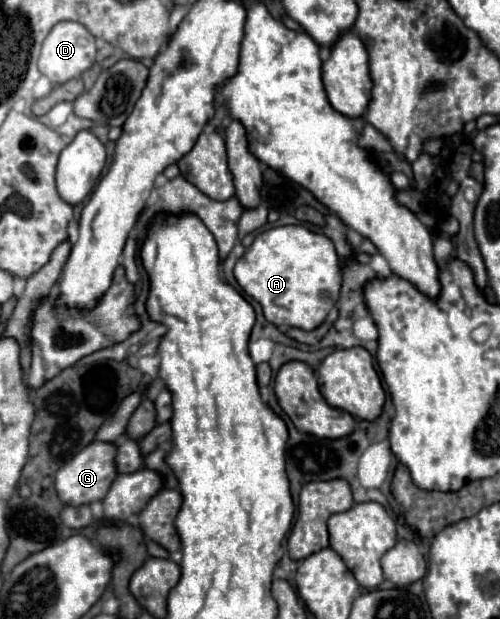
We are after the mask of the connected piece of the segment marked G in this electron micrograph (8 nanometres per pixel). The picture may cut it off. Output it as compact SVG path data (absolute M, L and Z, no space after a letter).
M93 441L91 445L87 445L83 451L79 451L79 455L71 457L55 475L55 491L59 495L59 499L63 503L69 503L73 507L81 507L81 505L89 505L93 501L101 501L113 479L117 477L117 469L115 469L115 451L117 447L113 443L101 443L101 441Z

